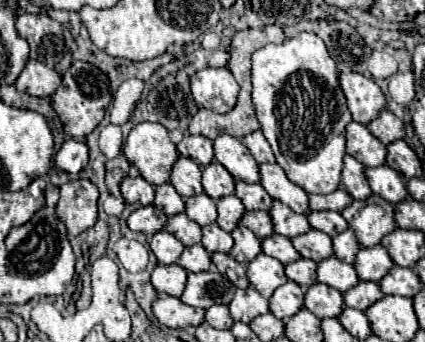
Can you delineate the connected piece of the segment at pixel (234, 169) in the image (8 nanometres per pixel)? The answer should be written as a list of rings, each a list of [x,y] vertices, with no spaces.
[[[218,135],[214,139],[214,157],[218,163],[226,167],[226,171],[244,183],[258,183],[258,163],[250,155],[250,151],[242,145],[240,139],[232,135]]]

